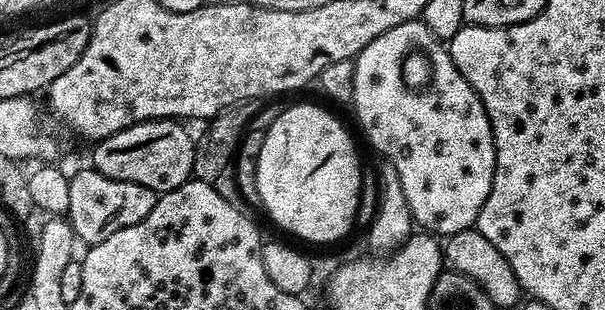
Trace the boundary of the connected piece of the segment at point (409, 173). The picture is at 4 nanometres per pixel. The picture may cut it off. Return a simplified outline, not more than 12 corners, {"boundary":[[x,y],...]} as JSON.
{"boundary":[[411,19],[354,60],[350,107],[413,220],[475,224],[496,142]]}

